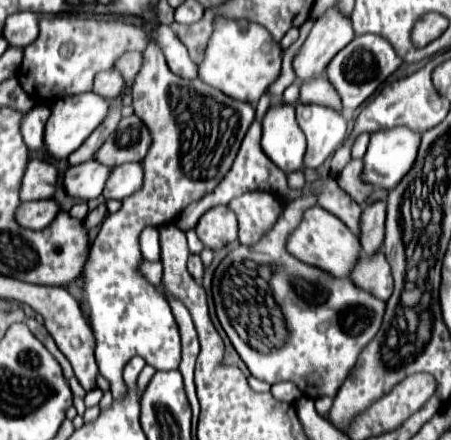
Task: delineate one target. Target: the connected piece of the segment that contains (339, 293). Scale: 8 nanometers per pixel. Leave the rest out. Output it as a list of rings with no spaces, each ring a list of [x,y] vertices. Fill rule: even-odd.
[[[308,192],[290,202],[276,224],[258,240],[258,244],[240,244],[230,250],[230,254],[218,264],[212,278],[216,314],[222,318],[222,328],[230,336],[250,374],[268,384],[290,380],[302,390],[304,396],[314,400],[318,396],[336,396],[360,350],[378,332],[386,308],[382,300],[356,288],[350,278],[334,278],[328,272],[308,266],[286,252],[284,246],[288,234],[294,230],[294,226],[298,226],[304,210],[316,204],[316,192]],[[274,316],[286,318],[288,336],[286,346],[280,348],[274,348]]]

